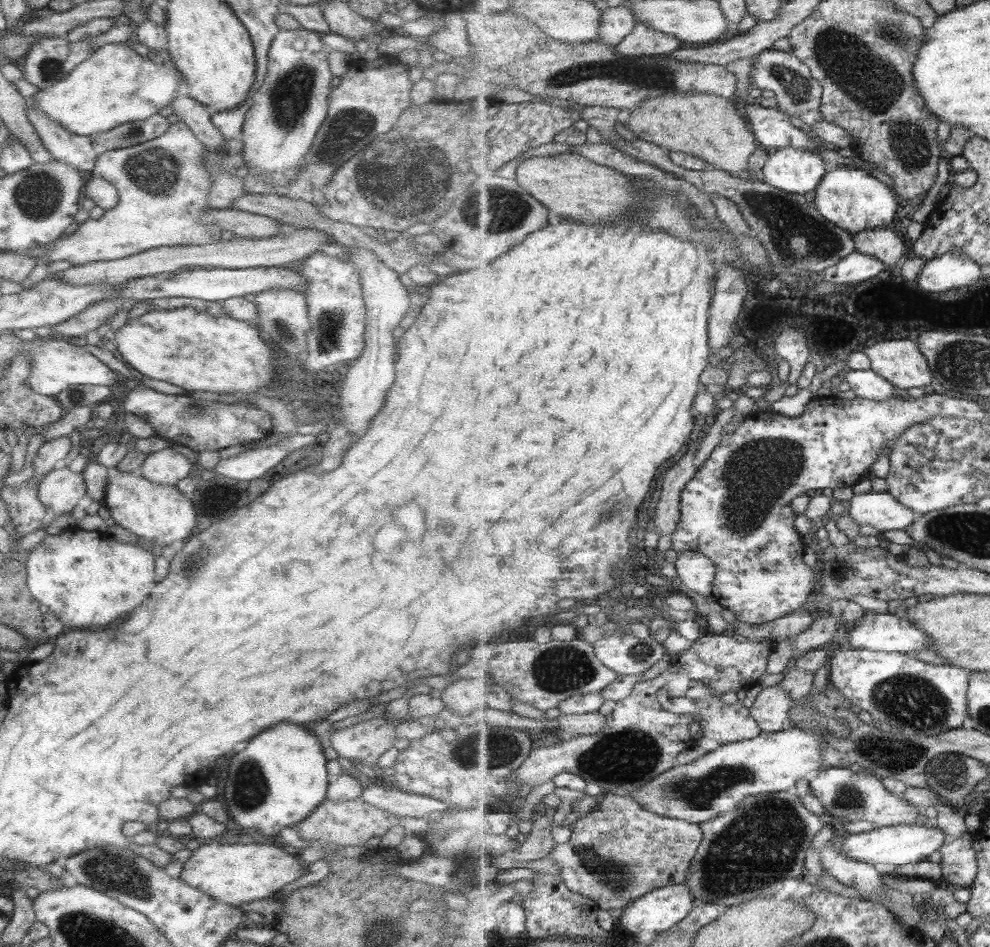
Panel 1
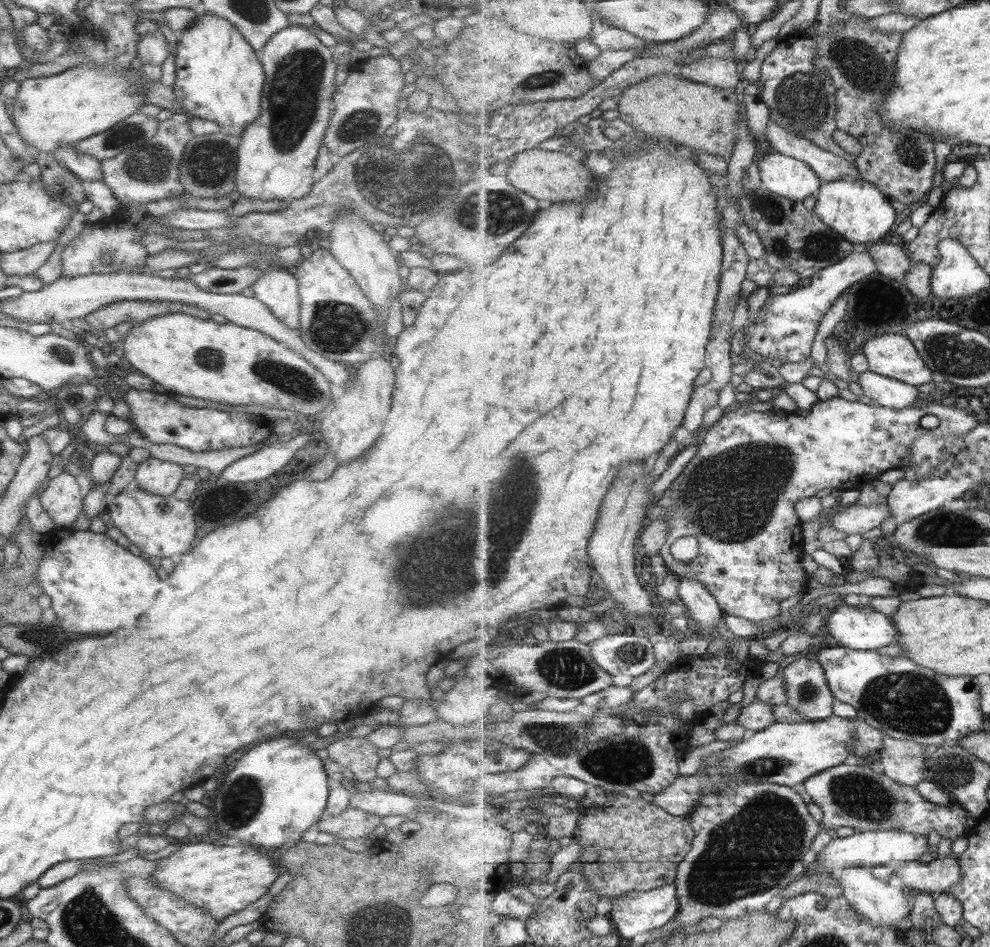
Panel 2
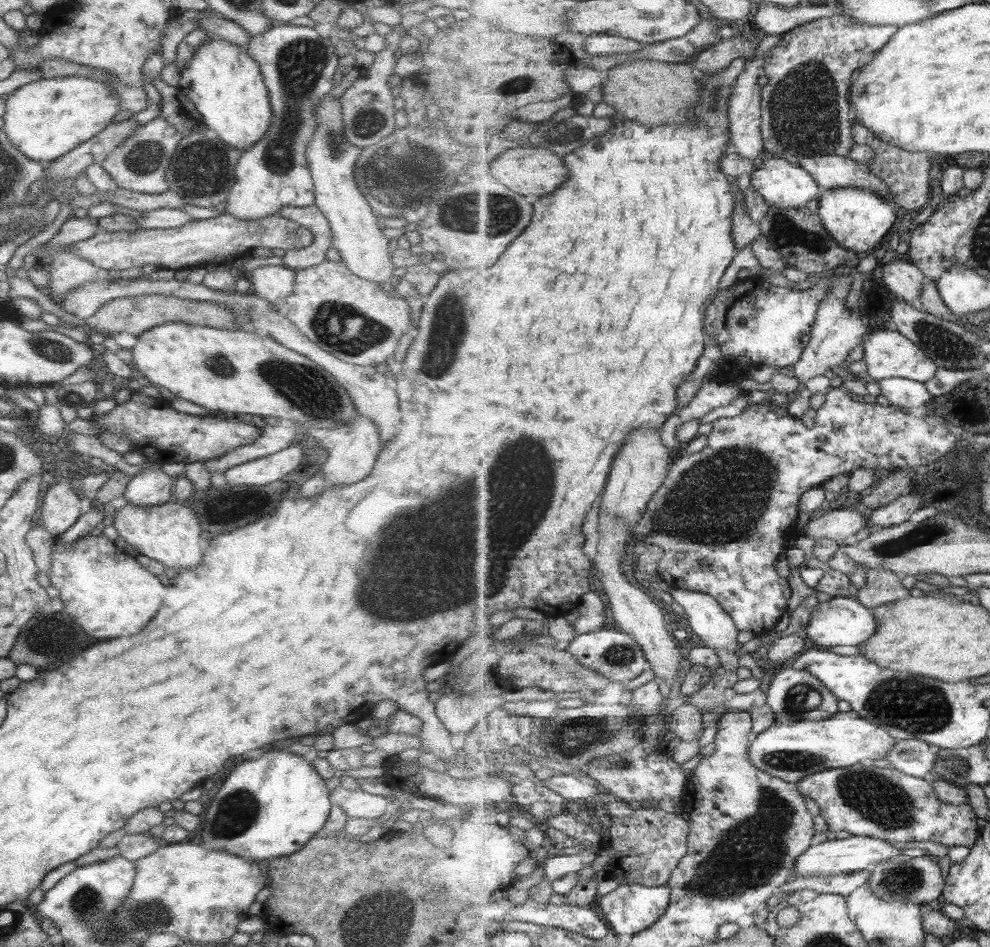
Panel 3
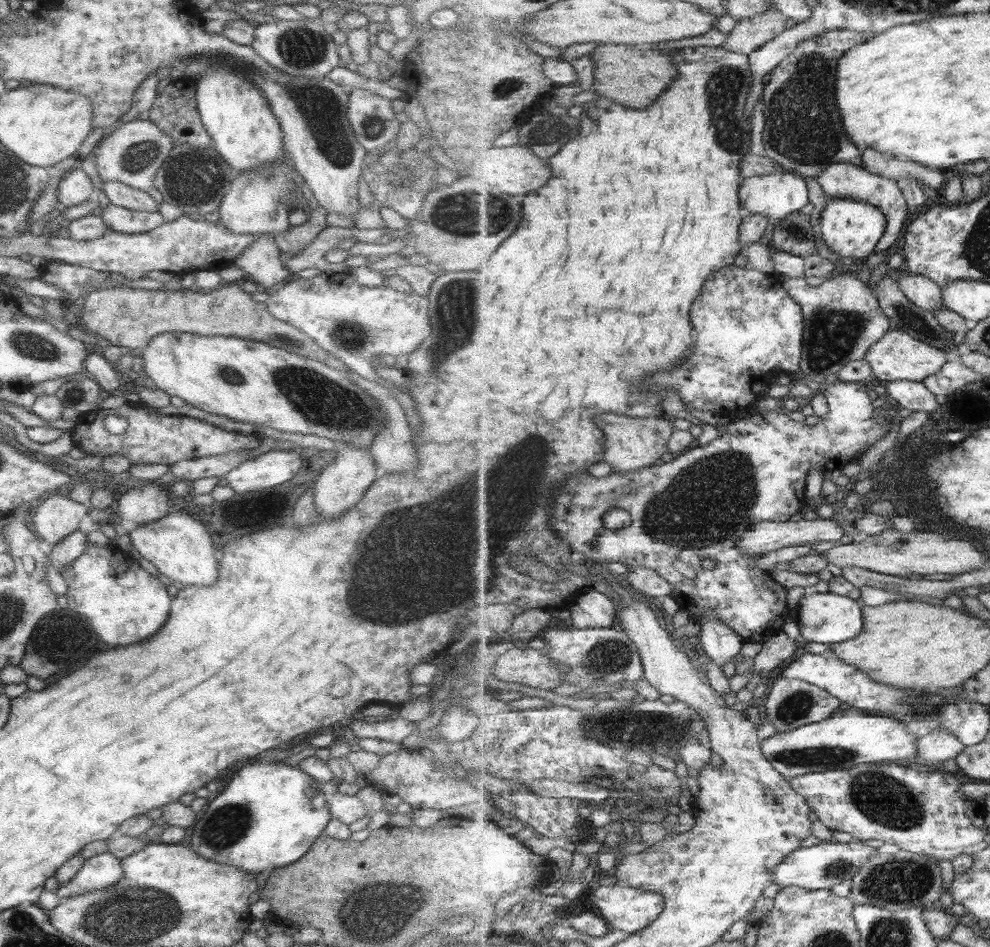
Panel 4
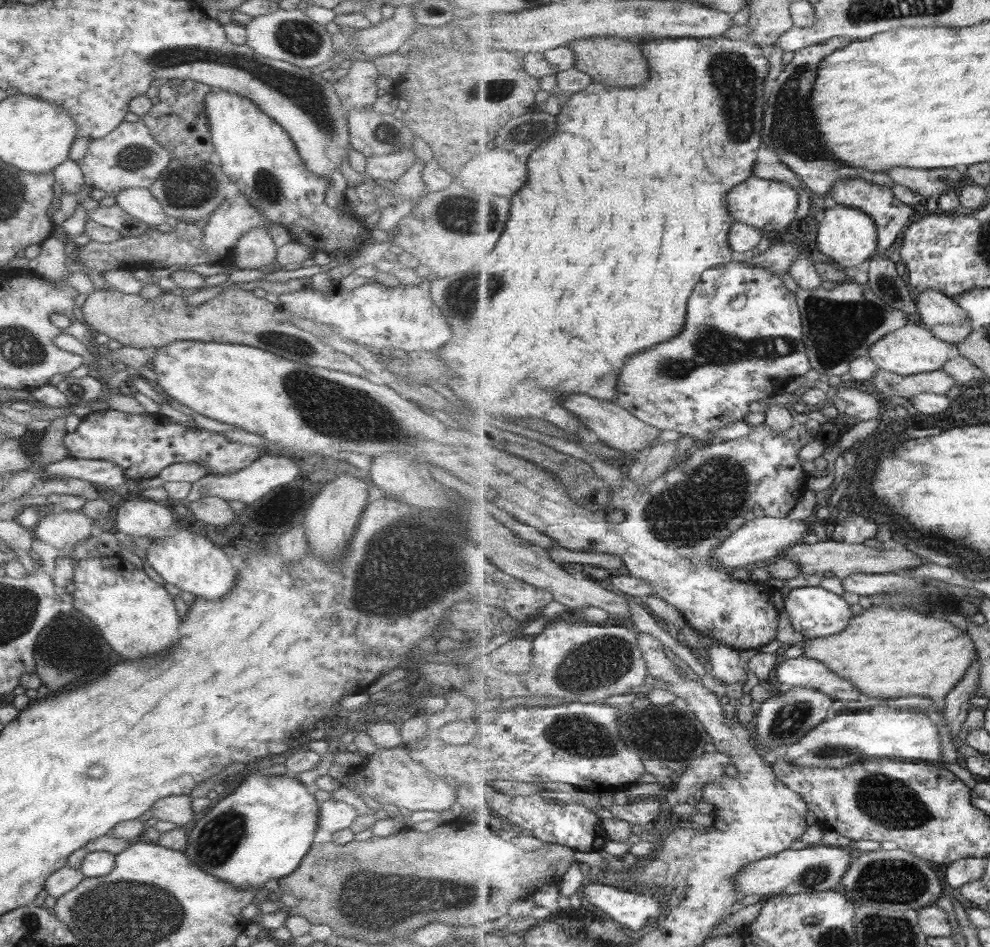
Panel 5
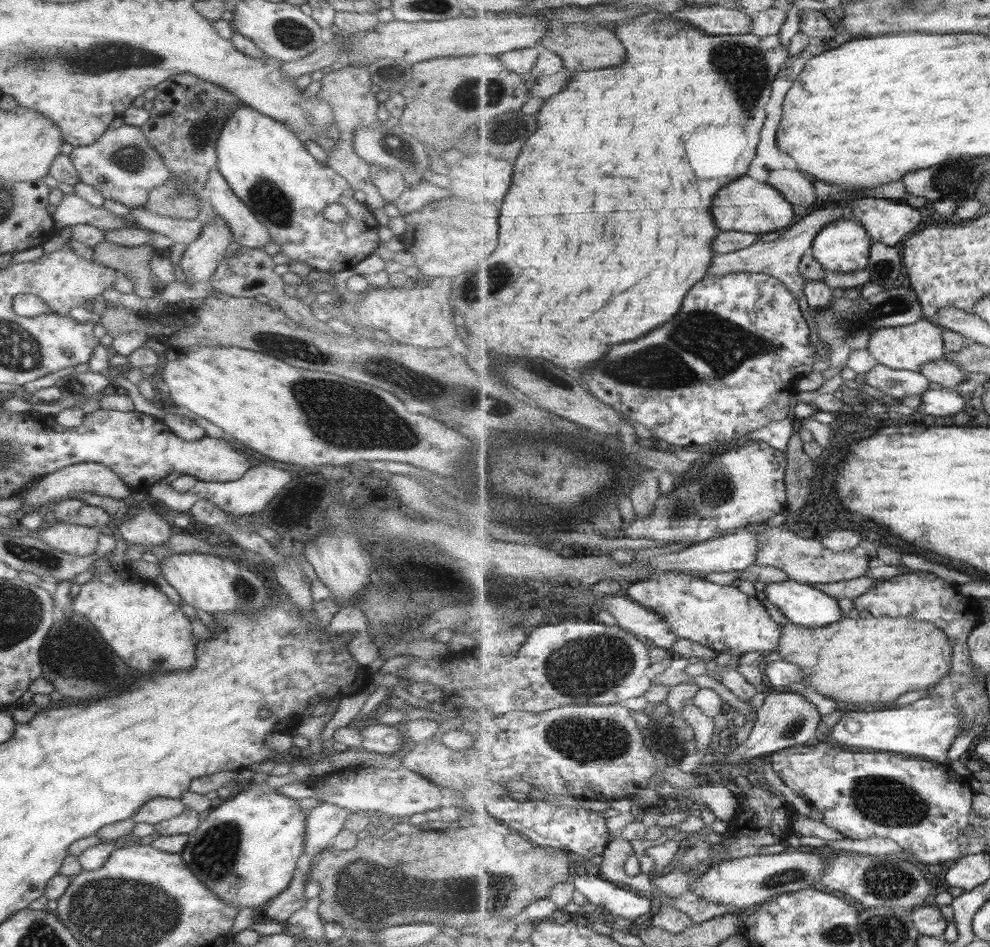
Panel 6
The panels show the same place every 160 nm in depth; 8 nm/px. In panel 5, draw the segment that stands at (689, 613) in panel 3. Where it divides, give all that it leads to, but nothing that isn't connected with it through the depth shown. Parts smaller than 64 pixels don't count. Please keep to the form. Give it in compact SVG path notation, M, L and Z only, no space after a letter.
M710 639L708 655L712 666L711 674L722 684L747 682L747 672L739 651L740 649L725 646L716 639Z

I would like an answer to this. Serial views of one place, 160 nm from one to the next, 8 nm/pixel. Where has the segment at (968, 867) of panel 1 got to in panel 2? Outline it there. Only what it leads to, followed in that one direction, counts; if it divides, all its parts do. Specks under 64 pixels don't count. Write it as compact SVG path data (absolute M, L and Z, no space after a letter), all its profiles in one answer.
M951 852L944 858L928 863L920 861L907 861L895 866L893 876L902 881L905 891L914 889L918 892L945 893L949 887L955 886L964 876L960 867L960 856Z

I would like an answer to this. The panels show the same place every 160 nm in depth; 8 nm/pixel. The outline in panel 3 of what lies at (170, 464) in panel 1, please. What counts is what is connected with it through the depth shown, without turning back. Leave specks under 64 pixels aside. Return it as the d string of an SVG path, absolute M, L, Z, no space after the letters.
M161 463L147 464L125 485L122 496L131 506L157 506L173 498L171 487L175 478L161 471Z

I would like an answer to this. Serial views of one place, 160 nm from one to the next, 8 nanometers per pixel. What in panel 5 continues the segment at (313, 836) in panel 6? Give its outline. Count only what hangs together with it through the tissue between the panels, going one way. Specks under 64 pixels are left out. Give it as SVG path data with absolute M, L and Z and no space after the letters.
M327 799L319 804L319 814L317 814L317 826L319 830L325 830L333 834L343 828L348 828L356 818L355 810L349 804L341 801Z

